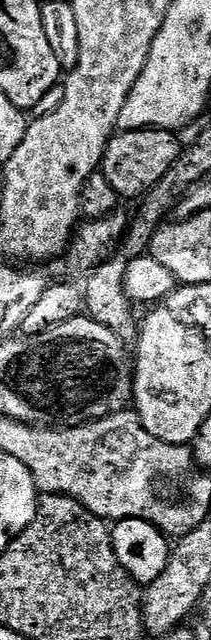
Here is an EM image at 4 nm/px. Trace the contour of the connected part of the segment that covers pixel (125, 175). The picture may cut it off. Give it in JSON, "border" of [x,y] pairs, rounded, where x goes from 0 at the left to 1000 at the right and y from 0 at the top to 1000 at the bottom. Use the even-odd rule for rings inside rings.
{"border":[[[739,200],[573,203],[540,208],[536,214],[517,217],[517,228],[498,234],[493,247],[479,248],[474,264],[578,311],[649,308],[664,311],[673,306],[701,305],[706,297],[735,294],[735,288],[754,288],[754,281],[773,281],[773,275],[791,275],[791,263],[810,263],[810,256],[829,256],[829,250],[858,241],[867,222],[853,222],[839,214],[844,211],[815,203],[754,203]]]}

